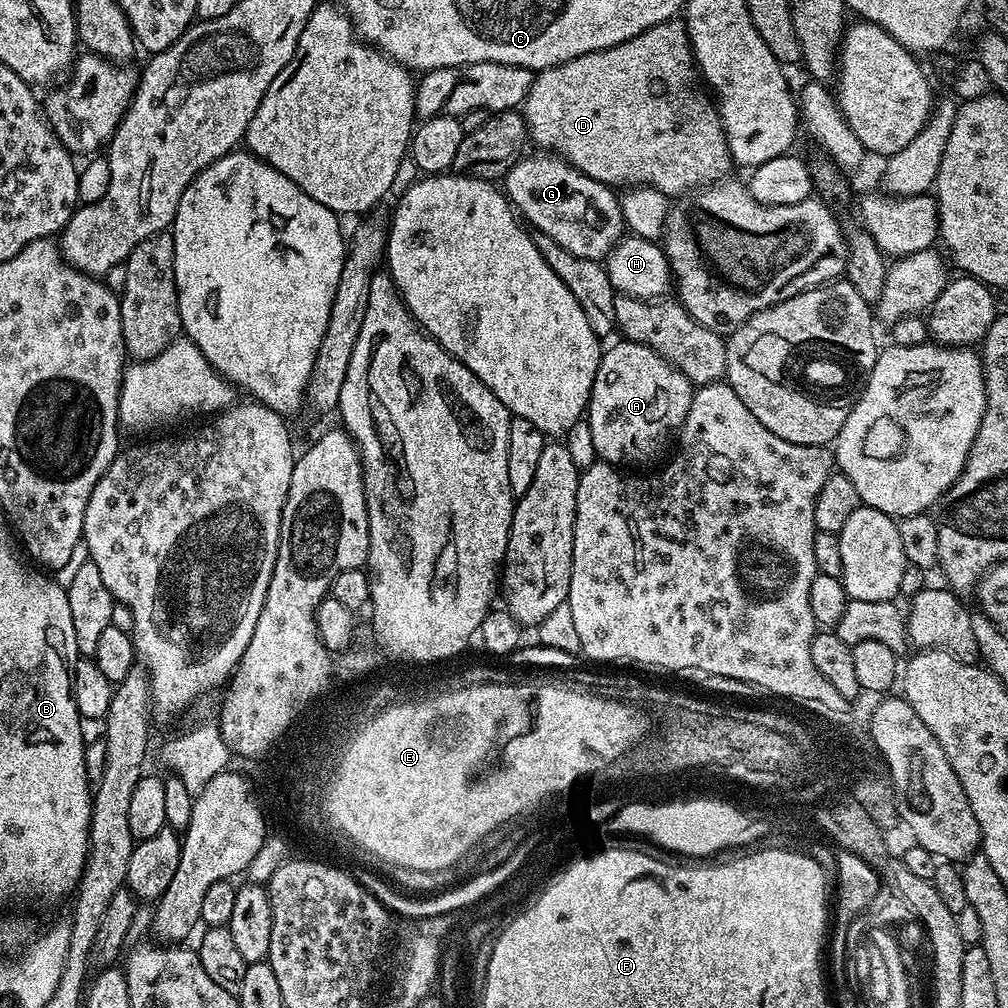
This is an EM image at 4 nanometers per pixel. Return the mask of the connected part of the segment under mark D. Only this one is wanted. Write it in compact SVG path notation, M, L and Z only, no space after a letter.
M673 18L662 22L658 26L650 26L650 30L646 30L642 34L638 34L634 38L630 38L626 42L622 42L618 46L613 48L607 48L606 50L598 50L597 52L591 52L590 54L582 54L578 58L570 58L570 62L562 62L558 66L550 66L549 68L539 69L533 75L532 85L530 90L526 94L522 105L522 111L524 113L524 121L528 127L528 134L533 145L537 144L537 149L547 150L549 153L555 154L560 157L561 160L566 160L568 163L572 164L575 168L578 169L582 174L586 174L590 178L594 178L598 182L609 186L617 186L616 184L624 184L620 186L651 186L659 190L659 192L664 192L668 195L669 198L679 197L685 192L691 192L693 188L703 188L705 184L715 184L717 180L723 180L729 175L728 172L734 168L734 163L732 161L732 155L728 149L728 136L724 133L724 125L720 122L720 114L717 108L717 105L713 103L710 99L709 93L705 91L702 87L702 77L696 66L696 59L692 56L692 47L688 44L688 30L684 27L684 21L680 18Z

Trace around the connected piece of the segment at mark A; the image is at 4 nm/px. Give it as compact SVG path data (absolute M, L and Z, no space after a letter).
M621 339L619 343L612 344L609 348L607 345L601 351L600 361L598 362L598 374L594 374L594 386L590 390L586 419L590 426L590 434L594 437L594 450L597 457L606 464L615 464L617 466L625 466L624 464L652 464L667 450L668 443L671 440L673 443L674 437L686 422L686 414L690 414L690 402L692 401L694 385L686 378L686 374L682 374L670 361L659 356L650 346L626 339Z

